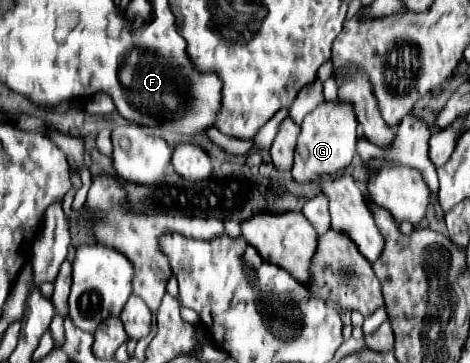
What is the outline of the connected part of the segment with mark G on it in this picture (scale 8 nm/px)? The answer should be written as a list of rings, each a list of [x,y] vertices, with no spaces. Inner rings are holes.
[[[323,102],[311,114],[305,116],[301,124],[299,142],[295,148],[295,164],[293,164],[293,180],[297,184],[317,182],[323,176],[335,176],[343,172],[351,158],[355,156],[357,144],[357,120],[353,114],[353,106],[347,102]]]

